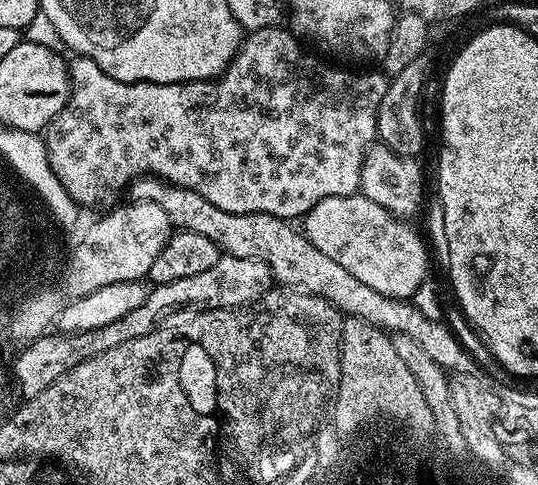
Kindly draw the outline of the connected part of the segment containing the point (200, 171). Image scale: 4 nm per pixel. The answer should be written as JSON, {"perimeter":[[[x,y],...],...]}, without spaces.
{"perimeter":[[[279,26],[249,32],[243,37],[236,50],[236,56],[219,76],[210,80],[193,80],[187,84],[127,84],[121,80],[110,78],[90,58],[77,55],[68,65],[68,77],[72,80],[72,92],[68,96],[66,106],[50,121],[42,139],[48,149],[48,161],[52,163],[54,174],[75,200],[81,209],[100,208],[108,210],[117,203],[112,192],[120,192],[129,187],[132,181],[145,176],[154,176],[157,180],[166,180],[169,184],[177,184],[183,188],[194,190],[206,198],[206,202],[214,202],[218,210],[226,210],[234,214],[261,212],[271,216],[280,216],[292,222],[307,216],[308,211],[318,202],[335,196],[355,196],[360,187],[360,171],[364,155],[377,141],[376,119],[378,106],[382,106],[382,98],[386,98],[389,77],[380,72],[343,72],[332,64],[327,64],[319,55],[313,54],[287,27]]]}

